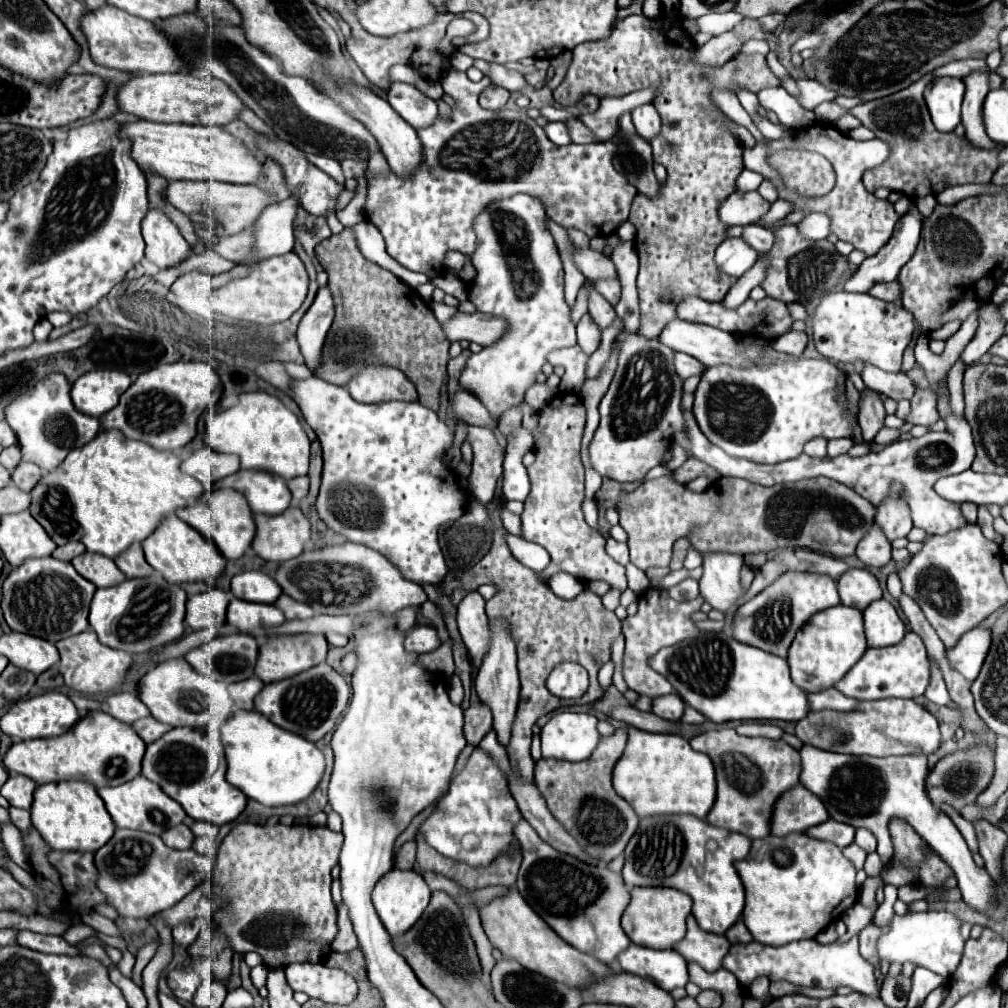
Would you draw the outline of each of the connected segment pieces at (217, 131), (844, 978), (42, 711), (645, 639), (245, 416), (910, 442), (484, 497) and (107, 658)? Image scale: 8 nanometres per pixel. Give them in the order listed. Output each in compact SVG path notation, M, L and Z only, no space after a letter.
M137 120L123 124L119 138L127 138L131 142L131 158L143 174L161 176L165 180L219 180L231 184L253 184L261 176L261 164L255 156L243 142L227 134L221 126L159 124Z
M853 936L845 944L819 944L817 940L797 940L785 946L765 946L759 942L733 944L723 960L723 968L733 972L743 988L747 988L755 978L767 976L769 980L787 980L801 986L817 988L839 988L849 986L865 996L879 996L879 986L873 976L871 964L859 954L858 936Z
M43 692L31 698L17 700L9 712L1 718L1 730L11 736L13 740L29 740L29 738L49 738L49 736L61 736L67 730L75 726L79 720L79 712L69 696L61 692Z
M649 588L639 596L639 610L635 616L627 616L623 620L623 634L625 634L625 654L623 654L623 678L631 690L635 690L641 696L659 698L677 692L671 682L667 682L665 676L653 674L647 658L655 654L663 646L673 646L677 642L683 642L687 638L693 638L699 634L697 624L691 620L691 614L695 614L703 604L703 596L689 600L689 602L677 602L673 600L667 590L663 588Z
M267 392L239 394L239 402L207 420L205 444L215 452L237 454L243 470L265 470L285 480L305 476L309 470L309 438L299 418L277 398Z
M683 410L683 434L691 444L693 458L705 462L707 466L715 468L721 476L735 476L745 478L763 486L773 486L781 482L797 482L803 478L815 478L815 476L827 476L841 484L847 484L853 488L859 496L869 500L873 506L881 504L889 492L891 482L901 482L905 486L905 500L909 500L913 524L917 528L923 528L927 534L945 534L947 530L961 528L965 524L965 518L961 514L961 506L947 502L945 498L939 498L939 494L933 490L933 484L941 476L959 474L963 470L969 470L975 458L975 444L971 436L971 428L965 422L963 416L955 416L953 412L945 418L947 428L943 432L927 432L919 438L903 438L889 446L885 446L881 452L869 452L861 458L849 458L847 454L837 458L809 458L807 454L801 454L797 458L779 462L779 464L753 464L749 460L737 460L731 456L725 456L721 448L709 444L705 440L703 432L699 430L693 414L689 410Z
M469 426L467 430L467 442L473 450L473 462L471 465L471 476L469 476L469 492L475 494L479 504L487 504L495 496L497 480L503 474L503 448L497 442L493 430Z
M85 630L77 636L69 636L61 642L57 642L61 660L59 660L59 672L65 678L65 684L71 690L77 690L81 694L105 694L105 692L115 692L123 682L125 676L129 672L129 668L133 666L133 658L131 654L123 652L123 650L115 650L109 646L103 646L97 640L97 634L93 630Z

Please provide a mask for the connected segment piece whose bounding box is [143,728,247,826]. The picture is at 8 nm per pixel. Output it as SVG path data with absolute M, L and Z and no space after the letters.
M173 728L165 732L161 740L147 746L143 756L143 776L159 784L165 794L173 796L173 800L177 800L193 820L223 826L233 822L245 810L247 796L225 780L225 768L217 770L215 774L207 772L207 748L209 742L203 730Z

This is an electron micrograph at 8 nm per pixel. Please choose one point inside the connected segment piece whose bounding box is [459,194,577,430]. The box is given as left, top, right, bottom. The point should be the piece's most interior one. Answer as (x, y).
(519, 278)

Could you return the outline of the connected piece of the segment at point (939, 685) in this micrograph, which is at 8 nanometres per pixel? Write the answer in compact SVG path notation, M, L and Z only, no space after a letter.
M929 658L929 662L931 662L931 682L929 682L927 690L925 690L925 698L935 702L935 704L949 704L951 698L947 694L945 680L943 680L943 674L939 670L939 664L933 658Z

